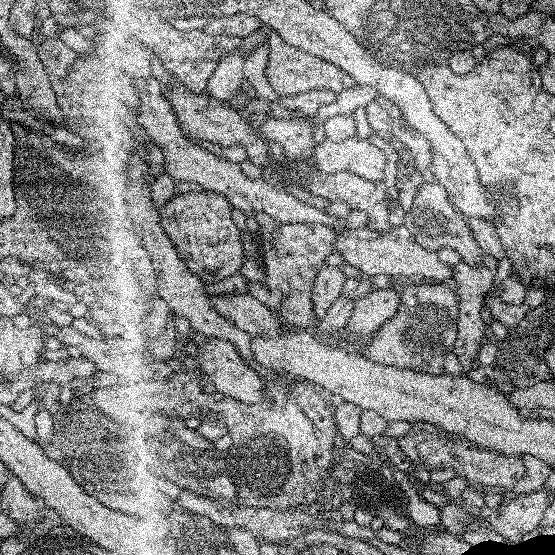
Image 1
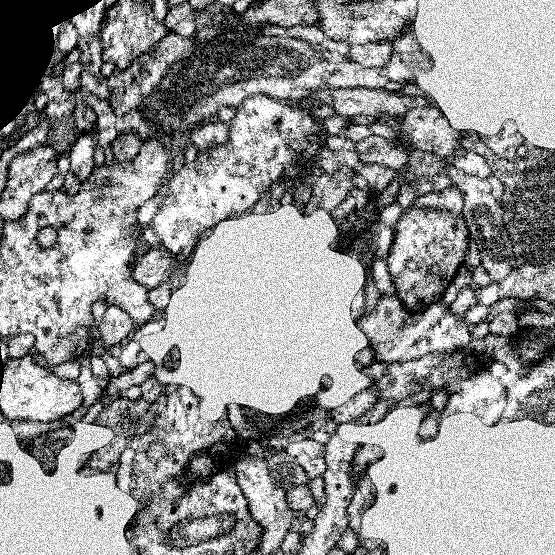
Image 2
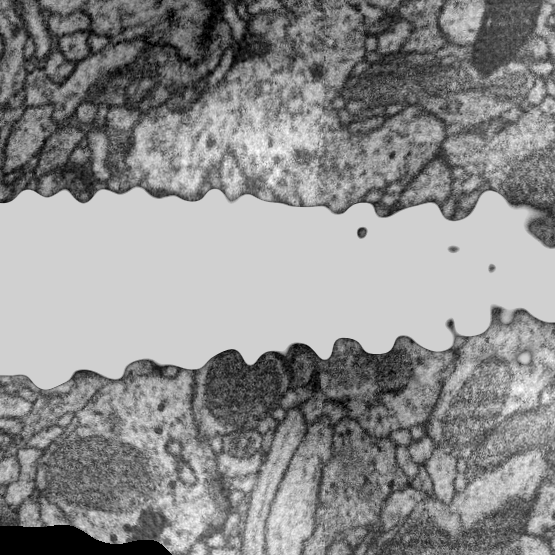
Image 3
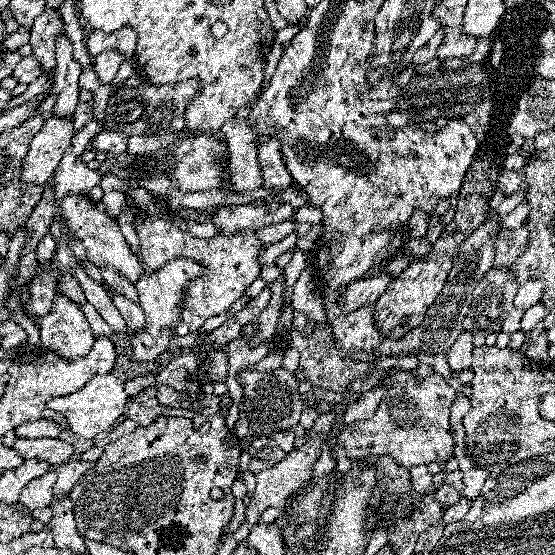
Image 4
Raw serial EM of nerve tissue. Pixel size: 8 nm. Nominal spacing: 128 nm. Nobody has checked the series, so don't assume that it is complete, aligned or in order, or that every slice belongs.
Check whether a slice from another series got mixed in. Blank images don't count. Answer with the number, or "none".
none

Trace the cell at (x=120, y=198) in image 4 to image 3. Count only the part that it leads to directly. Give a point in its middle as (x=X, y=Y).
(x=99, y=140)

